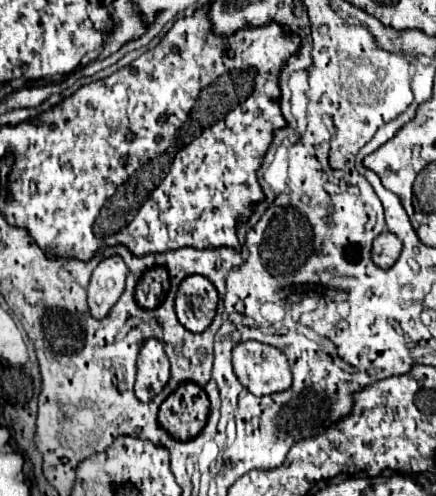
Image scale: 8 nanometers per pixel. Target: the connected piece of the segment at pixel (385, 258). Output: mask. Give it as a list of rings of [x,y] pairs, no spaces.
[[[380,233],[376,239],[374,239],[374,245],[372,245],[372,261],[382,267],[382,269],[390,269],[396,259],[400,257],[402,253],[402,241],[392,235],[392,233]]]

